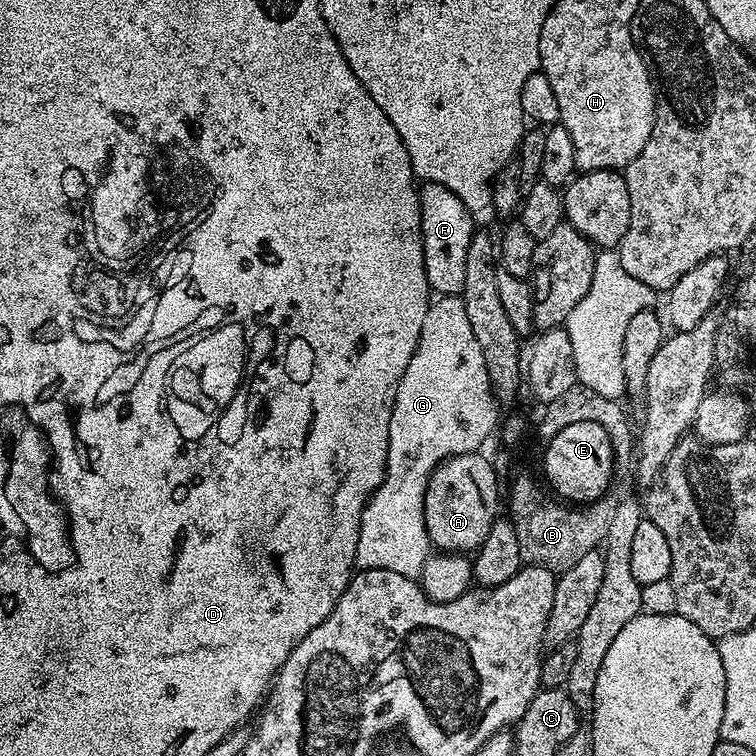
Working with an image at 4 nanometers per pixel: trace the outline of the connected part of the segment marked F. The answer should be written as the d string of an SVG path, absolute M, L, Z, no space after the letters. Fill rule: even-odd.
M419 185L420 193L420 237L424 247L424 265L428 287L440 296L460 296L466 282L466 253L470 251L470 238L474 231L473 213L446 186Z

